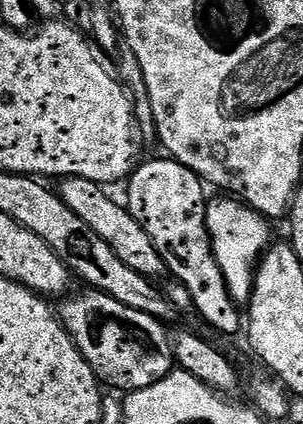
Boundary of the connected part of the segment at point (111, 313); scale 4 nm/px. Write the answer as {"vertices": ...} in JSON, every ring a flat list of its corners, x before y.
{"vertices":[[83,289,80,295,74,295,62,300,63,308,58,308,57,314,100,384,107,386,108,383,111,386,108,388,116,392,130,393,145,389,171,374,176,366,175,349,172,336,164,324,149,317,149,313,121,305,121,301,103,291]]}

